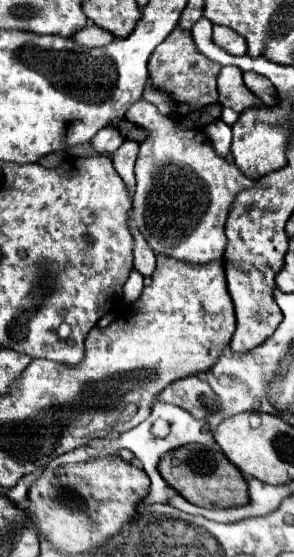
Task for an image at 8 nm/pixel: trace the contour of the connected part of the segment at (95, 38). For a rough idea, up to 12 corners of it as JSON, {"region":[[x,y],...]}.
{"region":[[86,26],[72,40],[80,46],[96,48],[110,44],[110,32]]}

